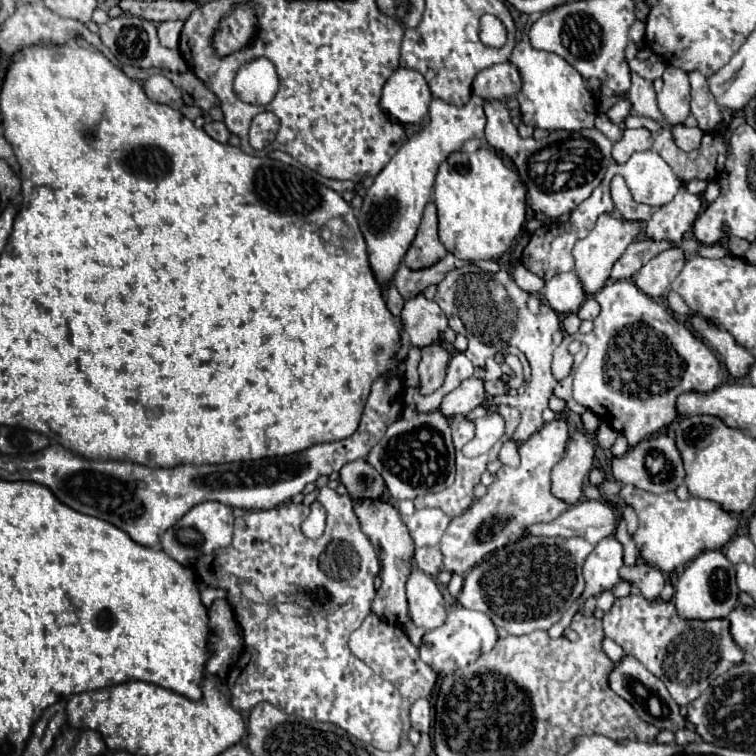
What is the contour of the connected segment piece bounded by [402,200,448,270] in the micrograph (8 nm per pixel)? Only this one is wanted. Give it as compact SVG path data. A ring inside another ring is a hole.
M432 200L424 210L416 238L410 244L402 262L412 270L428 268L428 266L436 264L440 258L444 258L446 252L448 250L438 240L438 216L436 216L436 204Z

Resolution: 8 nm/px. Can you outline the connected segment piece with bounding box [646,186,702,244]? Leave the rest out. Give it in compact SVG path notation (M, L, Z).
M680 188L672 202L654 210L652 218L646 222L646 236L654 240L668 240L678 244L684 232L692 230L694 220L702 210L702 198Z

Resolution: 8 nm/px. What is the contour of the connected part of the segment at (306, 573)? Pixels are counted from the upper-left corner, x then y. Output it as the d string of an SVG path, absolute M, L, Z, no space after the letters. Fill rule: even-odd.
M324 486L324 488L320 488L316 500L326 508L326 532L322 534L322 538L310 540L302 534L300 524L310 514L310 506L284 502L272 510L252 510L252 512L246 512L244 516L236 518L232 544L226 550L216 552L216 558L212 562L212 570L216 572L216 578L214 578L214 582L210 582L210 586L226 588L228 598L232 592L236 592L236 594L232 594L230 604L238 616L242 630L244 630L244 644L246 644L244 654L238 660L236 670L232 672L232 678L228 684L230 696L232 696L232 706L236 710L252 710L258 702L264 700L264 702L278 706L286 714L296 714L306 720L334 724L334 726L346 730L348 734L356 736L358 740L372 744L378 750L396 750L398 742L400 742L400 732L402 732L400 694L388 680L374 674L348 648L350 634L370 614L370 606L372 606L374 592L376 592L374 578L380 572L378 552L372 542L366 538L366 534L362 534L360 524L352 512L354 502L348 492L338 494L336 490ZM244 546L252 546L254 554L250 552L250 556L256 556L254 568L240 566L244 556L248 556L248 552L242 552ZM250 580L264 594L266 602L256 604L240 594L240 586ZM284 600L300 604L300 610L304 610L304 612L300 616L296 616L296 614L280 614L278 610L272 608L274 604L278 606L278 602L284 602ZM292 644L298 644L296 654L294 654Z

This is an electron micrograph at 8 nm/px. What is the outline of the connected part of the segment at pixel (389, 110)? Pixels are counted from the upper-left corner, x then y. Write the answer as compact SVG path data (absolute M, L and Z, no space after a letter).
M398 68L386 82L382 92L382 110L392 122L418 124L428 114L430 88L416 70Z

